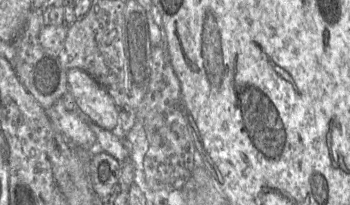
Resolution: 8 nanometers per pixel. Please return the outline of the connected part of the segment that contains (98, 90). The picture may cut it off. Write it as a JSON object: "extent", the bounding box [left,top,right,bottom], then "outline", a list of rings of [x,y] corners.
{"extent":[67,68,118,131],"outline":[[[71,68],[67,84],[77,106],[92,122],[108,131],[117,126],[118,107],[92,76],[79,68]]]}

